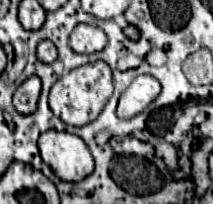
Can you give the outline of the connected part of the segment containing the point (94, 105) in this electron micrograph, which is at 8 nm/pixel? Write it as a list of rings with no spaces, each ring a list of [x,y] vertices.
[[[97,60],[97,62],[83,64],[79,68],[73,68],[67,74],[63,74],[53,84],[53,88],[49,92],[49,106],[51,106],[53,114],[59,116],[65,124],[69,124],[69,126],[85,126],[85,124],[93,122],[99,116],[99,112],[103,110],[103,106],[107,104],[111,94],[113,94],[111,68],[107,66],[107,62]]]

